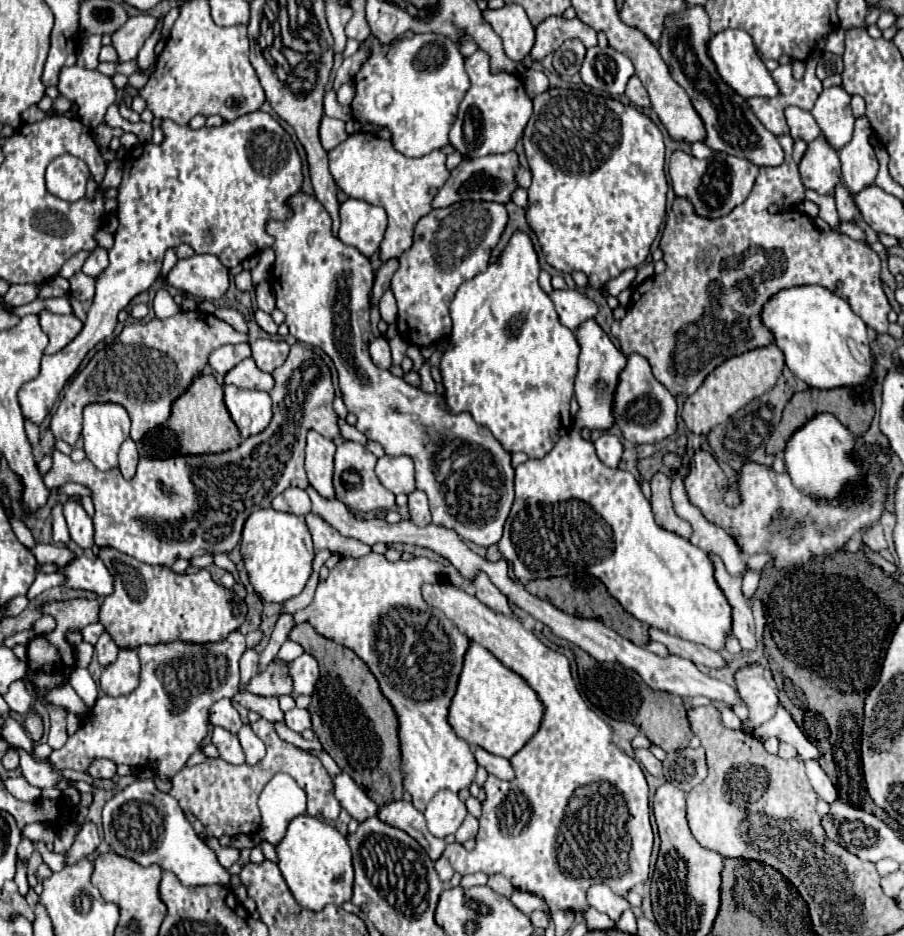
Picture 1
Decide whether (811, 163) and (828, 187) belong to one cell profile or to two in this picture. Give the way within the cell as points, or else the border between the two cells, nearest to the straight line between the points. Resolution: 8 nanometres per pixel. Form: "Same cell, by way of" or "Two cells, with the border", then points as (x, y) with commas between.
Same cell, by way of (824, 175)

